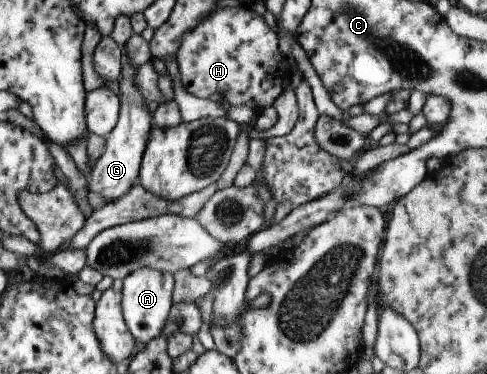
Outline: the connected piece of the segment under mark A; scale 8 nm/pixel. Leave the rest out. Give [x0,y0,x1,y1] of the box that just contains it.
[121,267,173,344]

